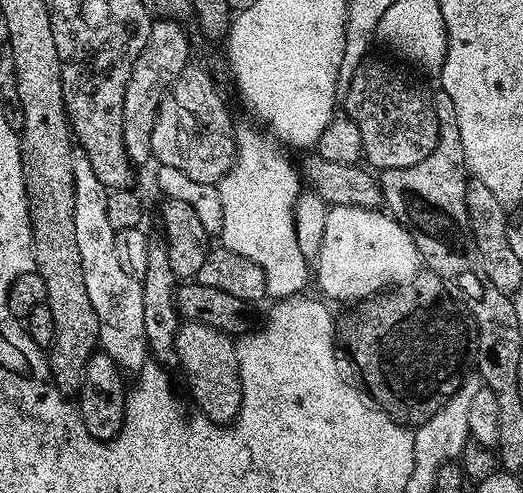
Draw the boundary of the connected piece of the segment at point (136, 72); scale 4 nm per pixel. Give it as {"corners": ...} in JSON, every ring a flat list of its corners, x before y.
{"corners":[[158,18,147,37,147,45,143,45,143,53,139,53,131,69,131,81,127,81,127,93,123,93,123,145,127,149,130,164,138,165,137,163,150,162,153,159,151,133,155,133,157,110,163,97,169,91,169,87,179,77,179,73,183,73,183,69,190,66,189,39,185,36,185,31,181,26,182,24,176,19]]}

